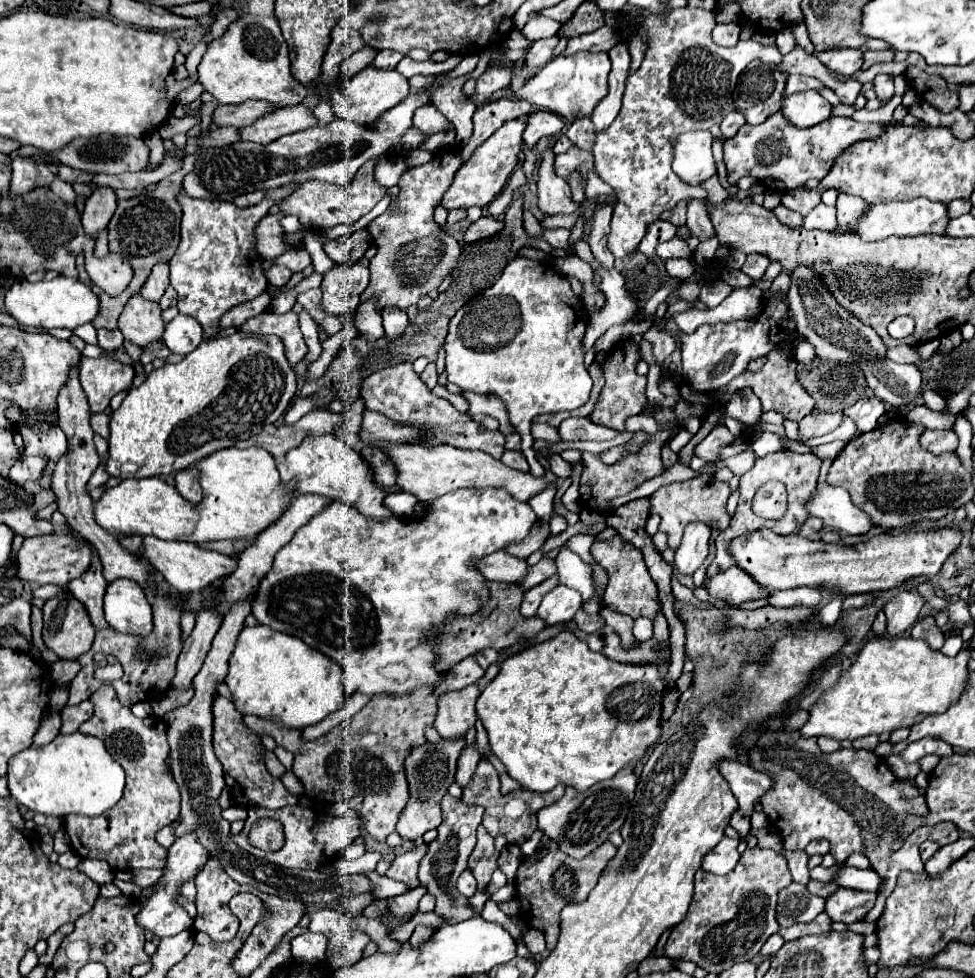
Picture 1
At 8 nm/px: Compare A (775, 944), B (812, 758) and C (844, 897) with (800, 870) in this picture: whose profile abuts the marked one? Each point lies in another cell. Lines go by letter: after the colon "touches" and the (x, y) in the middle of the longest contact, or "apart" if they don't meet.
A: apart
B: touches (795, 849)
C: apart

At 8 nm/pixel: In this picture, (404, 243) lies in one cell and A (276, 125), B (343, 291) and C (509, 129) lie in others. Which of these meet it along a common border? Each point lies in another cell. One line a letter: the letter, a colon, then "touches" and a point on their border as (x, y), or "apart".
A: apart
B: touches (368, 284)
C: touches (451, 182)

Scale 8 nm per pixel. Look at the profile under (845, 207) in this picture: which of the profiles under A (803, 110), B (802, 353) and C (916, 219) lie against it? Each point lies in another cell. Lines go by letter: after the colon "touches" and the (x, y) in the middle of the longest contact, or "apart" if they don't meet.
A: apart
B: apart
C: touches (858, 218)

